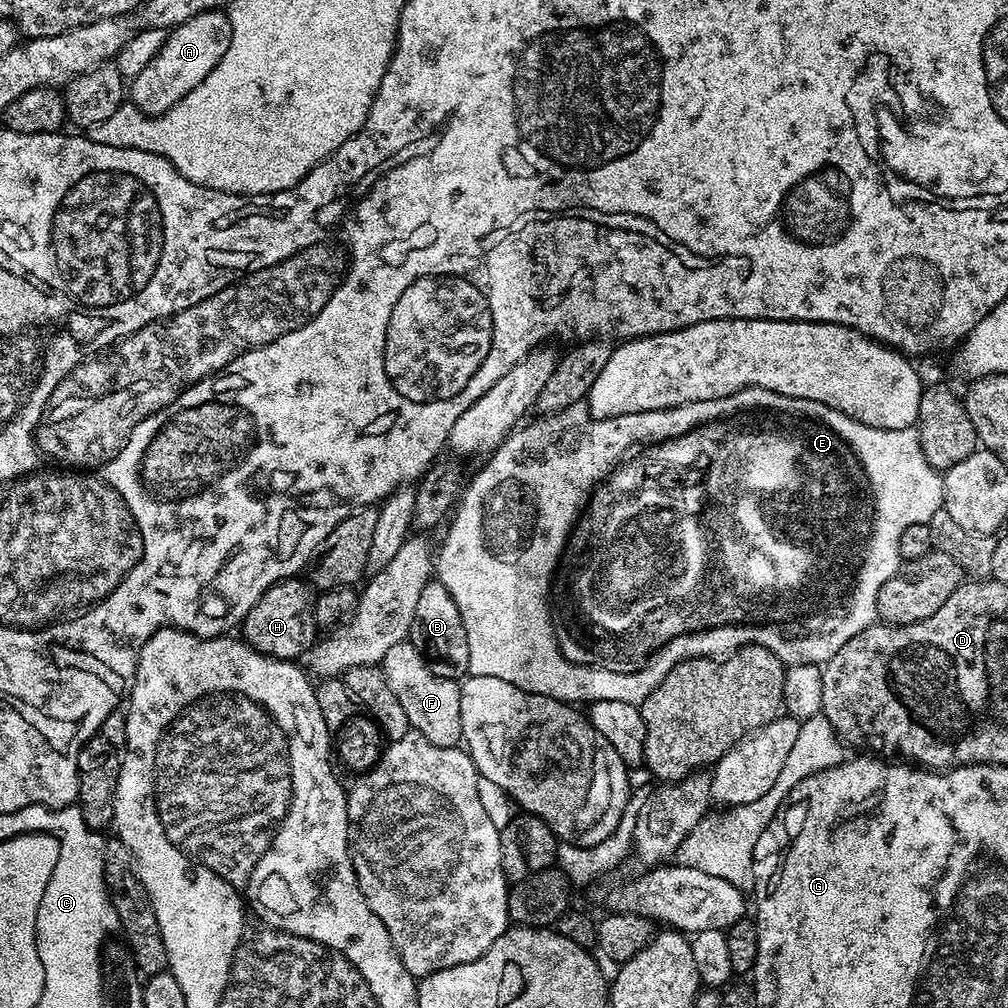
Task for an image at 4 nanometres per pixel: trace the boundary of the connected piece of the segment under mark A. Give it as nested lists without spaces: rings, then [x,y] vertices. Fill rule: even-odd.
[[[200,10],[181,21],[167,33],[156,54],[131,81],[131,101],[149,114],[164,112],[214,70],[222,54],[226,54],[231,37],[232,21],[220,10]]]

